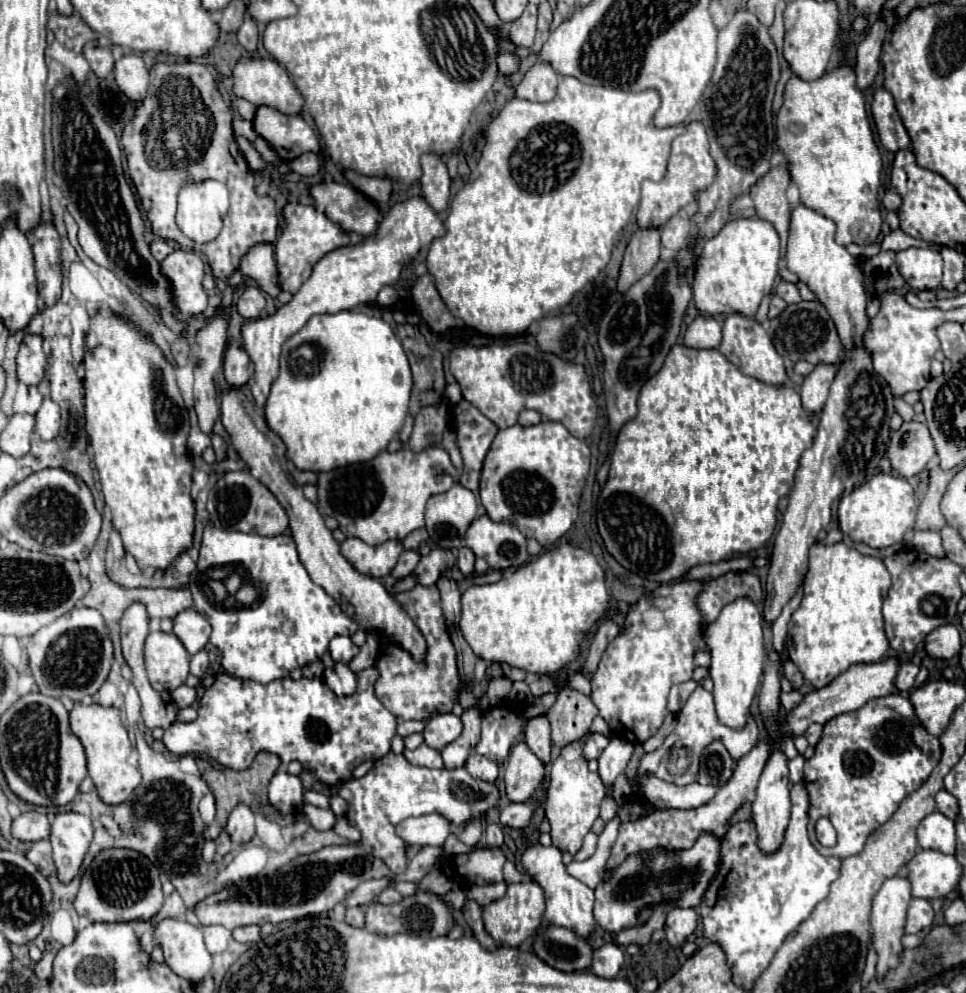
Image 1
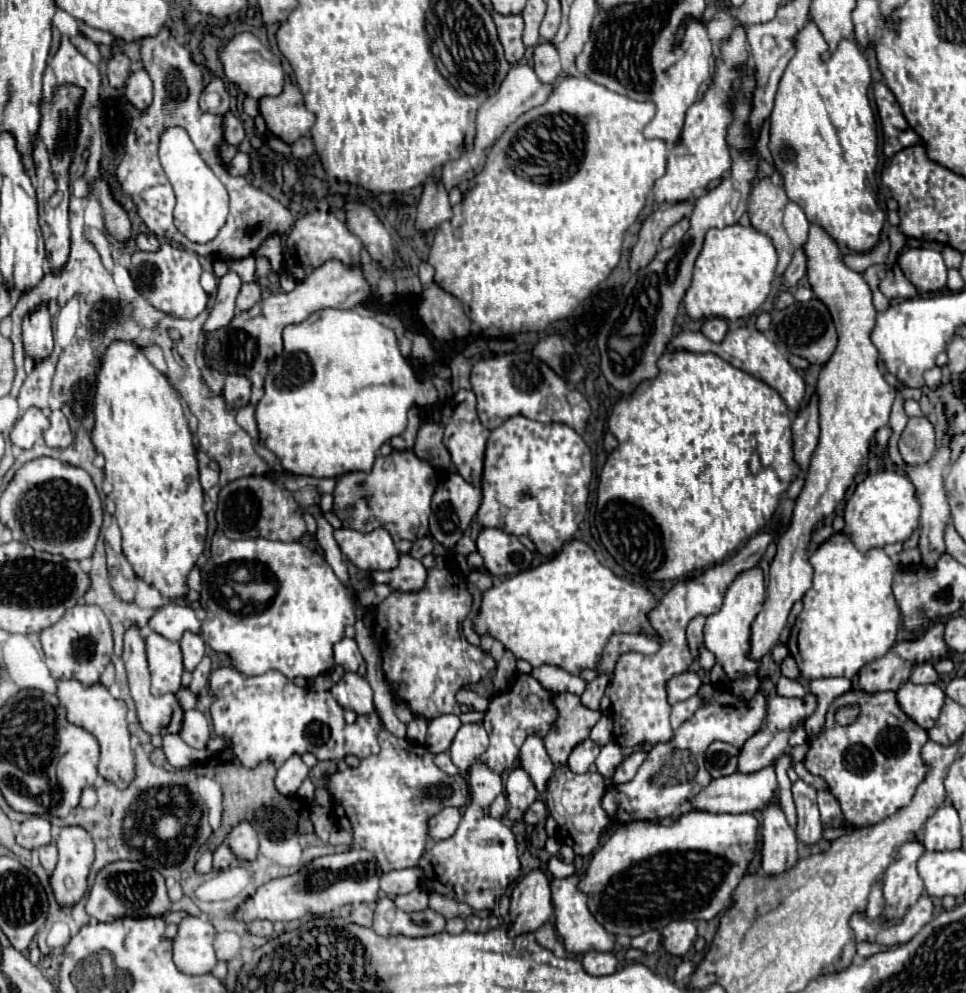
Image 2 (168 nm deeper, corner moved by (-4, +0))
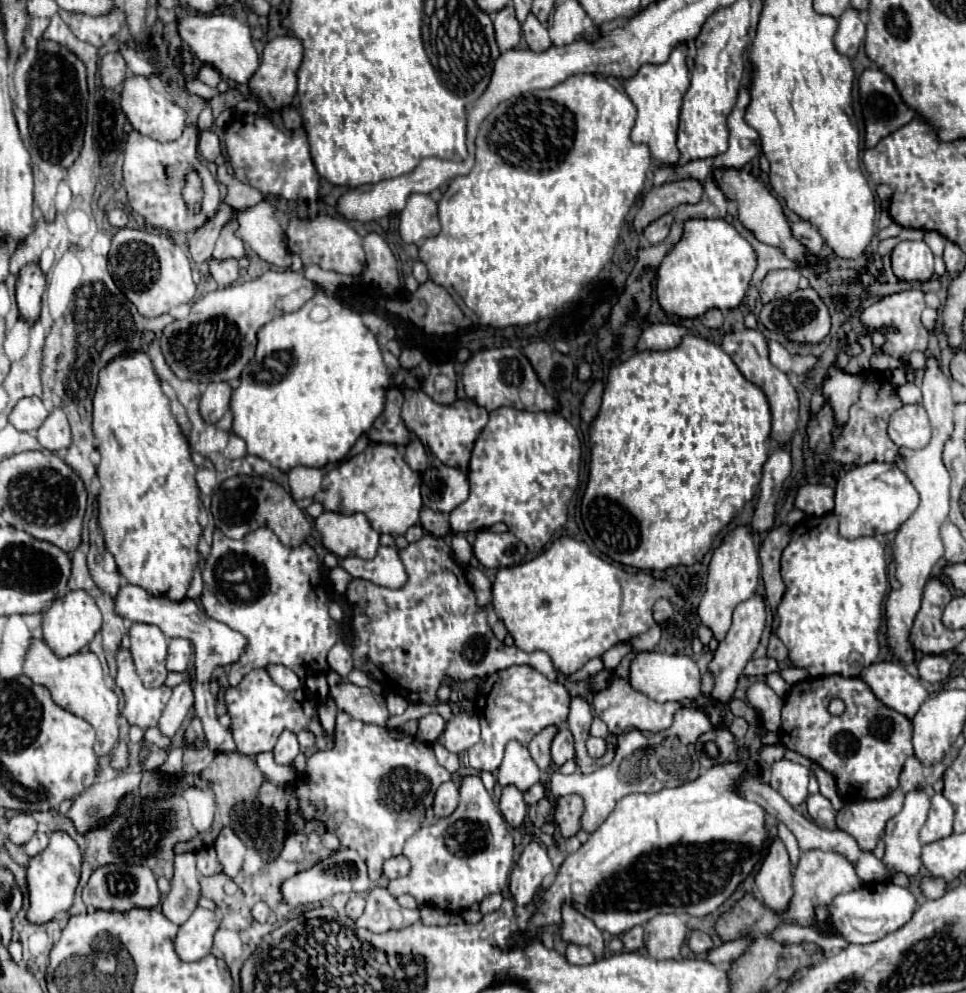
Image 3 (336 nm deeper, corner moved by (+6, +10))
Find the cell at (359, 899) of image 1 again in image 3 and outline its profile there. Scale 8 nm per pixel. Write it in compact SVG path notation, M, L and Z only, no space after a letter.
M403 857L389 859L389 861L387 861L387 865L385 865L385 877L387 877L387 879L401 877L407 869L409 869L409 863L407 863Z

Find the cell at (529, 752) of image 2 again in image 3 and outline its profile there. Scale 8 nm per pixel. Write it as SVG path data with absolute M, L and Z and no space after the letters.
M509 741L503 763L499 767L499 785L515 785L517 789L527 791L531 785L539 783L539 777L541 771L529 749L519 741Z

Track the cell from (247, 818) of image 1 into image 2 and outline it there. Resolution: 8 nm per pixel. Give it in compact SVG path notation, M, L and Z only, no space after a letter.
M247 821L233 827L233 831L229 833L229 847L231 847L231 851L235 853L237 859L255 861L257 859L257 849L259 849L255 829Z

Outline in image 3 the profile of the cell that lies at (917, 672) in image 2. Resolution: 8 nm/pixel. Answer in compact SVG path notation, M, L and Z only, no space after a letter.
M923 655L917 661L917 675L929 683L941 683L949 675L949 661L943 655Z

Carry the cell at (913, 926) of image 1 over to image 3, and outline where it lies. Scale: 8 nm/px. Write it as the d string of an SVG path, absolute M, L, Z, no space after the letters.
M887 881L887 883L871 883L861 889L837 895L829 905L829 913L835 931L849 943L873 943L901 929L911 919L915 907L917 899L909 889Z

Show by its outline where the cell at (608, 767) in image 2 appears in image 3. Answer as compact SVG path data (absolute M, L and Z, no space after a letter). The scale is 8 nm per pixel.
M589 737L589 739L587 739L587 751L589 751L589 755L591 755L593 759L603 757L605 751L607 751L605 739L601 739L601 737Z

